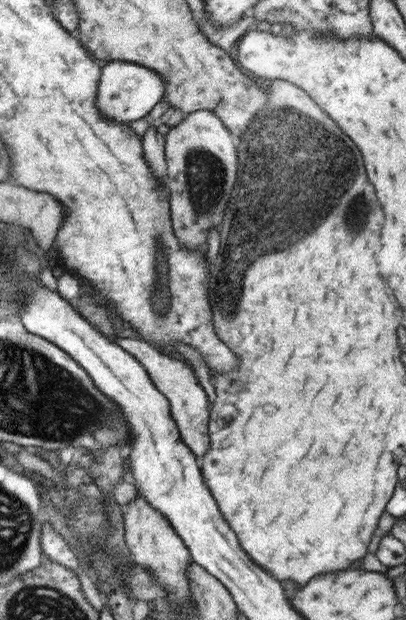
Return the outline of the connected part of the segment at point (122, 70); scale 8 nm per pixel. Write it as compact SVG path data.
M110 61L103 68L101 88L99 88L97 107L104 118L114 122L131 123L144 119L161 102L166 94L167 84L157 71L147 69L136 63L126 61Z

